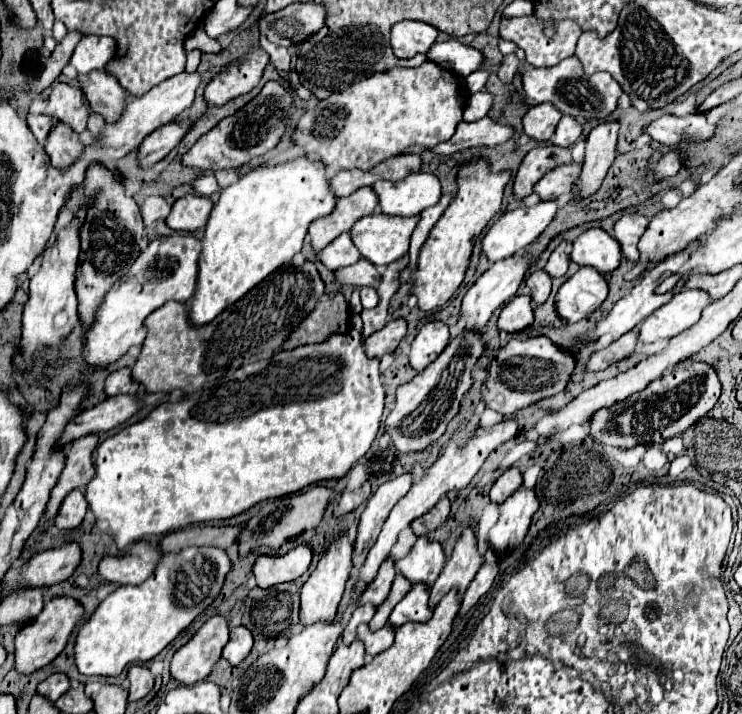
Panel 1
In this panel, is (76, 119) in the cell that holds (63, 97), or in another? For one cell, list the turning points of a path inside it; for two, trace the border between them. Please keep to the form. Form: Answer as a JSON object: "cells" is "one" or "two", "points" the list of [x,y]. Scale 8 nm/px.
{"cells":"one","points":[[69,108]]}

